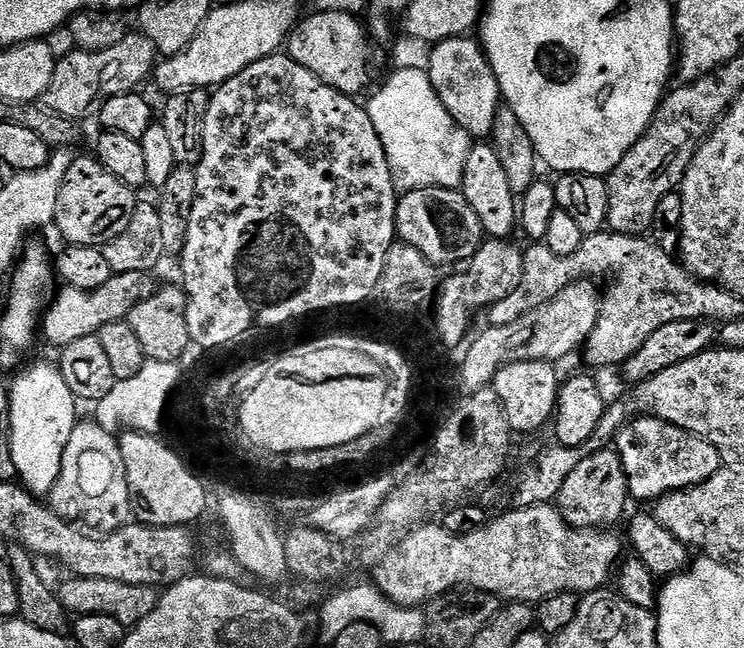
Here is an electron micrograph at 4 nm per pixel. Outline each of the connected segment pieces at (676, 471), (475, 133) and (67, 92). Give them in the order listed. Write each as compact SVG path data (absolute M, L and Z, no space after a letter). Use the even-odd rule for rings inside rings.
M637 416L629 420L616 433L614 447L622 458L628 479L628 494L633 501L655 502L668 492L701 484L722 467L718 450L710 446L710 442L656 416Z
M471 35L455 36L431 45L426 63L426 71L442 106L473 138L491 137L494 118L502 107L500 83L484 53L479 39L471 40Z
M130 34L118 42L118 46L110 46L110 50L86 52L72 50L69 56L61 55L56 61L54 78L42 97L43 107L58 114L62 118L70 118L77 122L85 122L99 117L102 106L112 96L121 96L127 92L137 91L144 79L153 75L158 63L158 53L154 42L143 34Z

